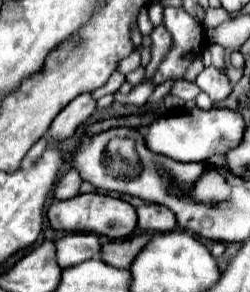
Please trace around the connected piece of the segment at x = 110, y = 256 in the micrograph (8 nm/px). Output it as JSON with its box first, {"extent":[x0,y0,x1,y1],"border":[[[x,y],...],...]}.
{"extent":[102,234,150,268],"border":[[[136,234],[132,238],[124,240],[114,240],[102,244],[102,262],[114,266],[114,268],[128,268],[130,262],[134,260],[136,252],[150,240],[150,234]]]}

